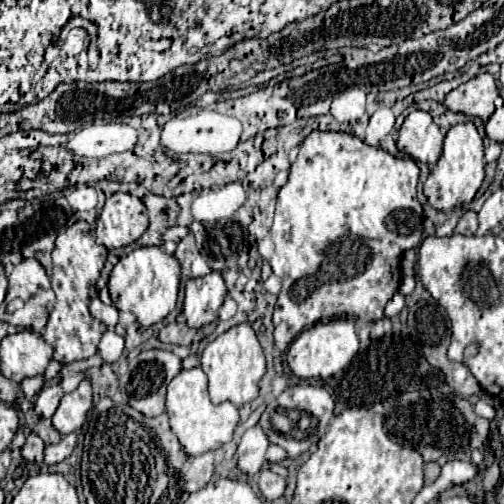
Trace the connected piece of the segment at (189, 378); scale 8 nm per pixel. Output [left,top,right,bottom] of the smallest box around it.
[166,366,238,456]

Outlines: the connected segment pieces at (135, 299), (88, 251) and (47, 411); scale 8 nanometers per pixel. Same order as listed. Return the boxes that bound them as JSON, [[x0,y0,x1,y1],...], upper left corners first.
[[108,246,180,326],[42,222,108,364],[34,382,64,418]]

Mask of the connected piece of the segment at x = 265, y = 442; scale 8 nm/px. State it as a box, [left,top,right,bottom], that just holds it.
[238,426,270,476]

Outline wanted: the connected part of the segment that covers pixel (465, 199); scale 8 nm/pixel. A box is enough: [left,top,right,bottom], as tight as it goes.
[424,122,486,210]

